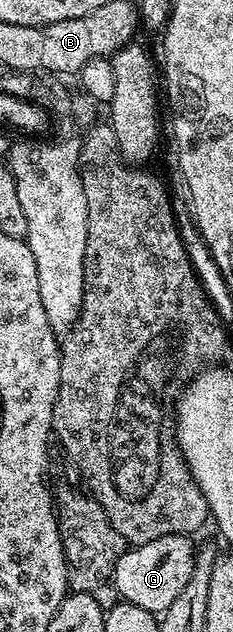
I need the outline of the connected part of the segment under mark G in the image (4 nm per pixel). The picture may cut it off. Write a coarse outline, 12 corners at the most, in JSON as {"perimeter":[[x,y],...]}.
{"perimeter":[[183,534],[126,549],[118,599],[158,616],[191,580]]}

